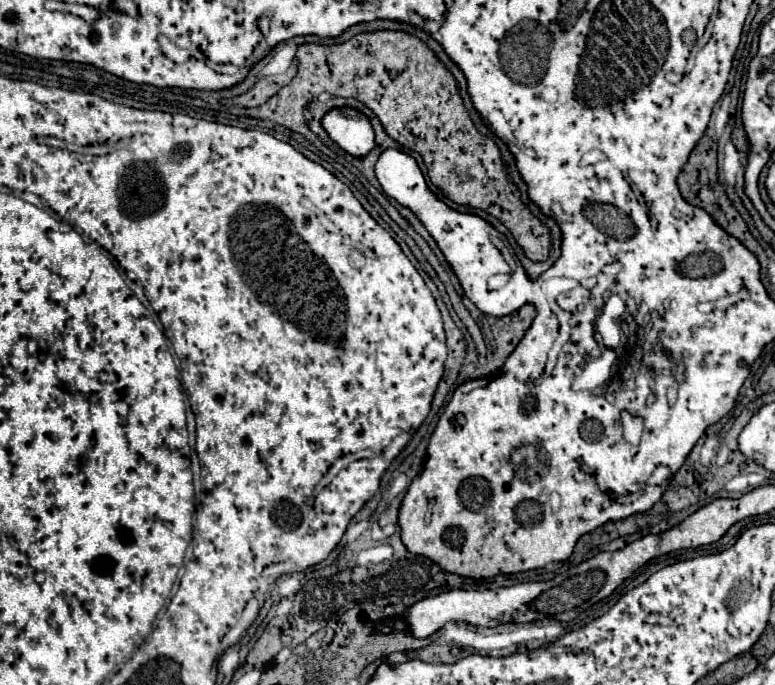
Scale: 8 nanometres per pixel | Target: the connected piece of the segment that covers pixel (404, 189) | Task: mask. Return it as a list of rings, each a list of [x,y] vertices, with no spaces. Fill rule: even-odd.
[[[386,149],[376,163],[376,179],[388,197],[396,199],[398,203],[402,203],[404,207],[414,211],[416,217],[424,223],[424,227],[434,237],[436,245],[440,247],[442,255],[450,263],[452,271],[456,273],[458,281],[462,283],[464,295],[482,313],[494,315],[494,317],[504,317],[504,315],[520,309],[526,303],[532,303],[532,305],[538,303],[538,285],[542,283],[542,277],[530,279],[526,275],[524,267],[518,265],[518,259],[507,242],[501,240],[502,244],[507,247],[505,255],[508,257],[504,258],[506,261],[502,259],[502,253],[494,253],[492,237],[500,237],[500,233],[496,233],[496,229],[482,217],[474,217],[470,213],[460,213],[452,207],[448,207],[444,201],[440,201],[436,197],[436,193],[426,185],[426,177],[420,171],[420,167],[412,155],[400,151],[400,149]],[[496,273],[510,273],[512,279],[502,289],[488,291],[486,281],[490,275],[496,275]]]

